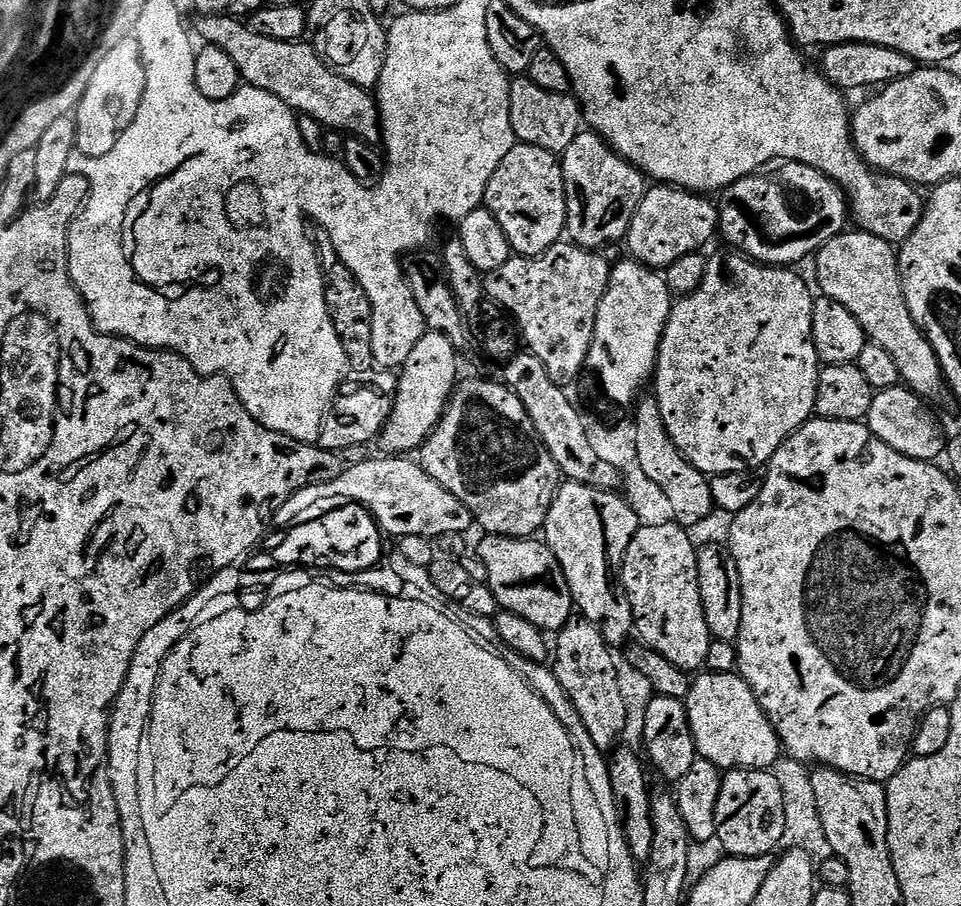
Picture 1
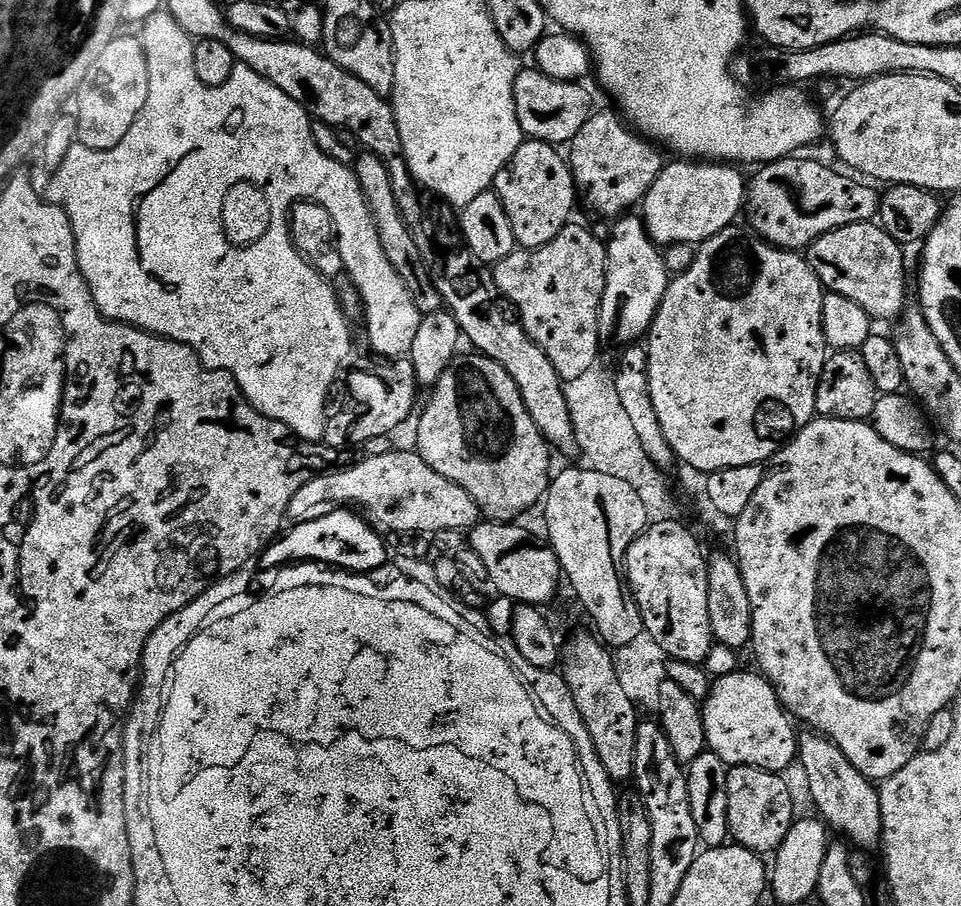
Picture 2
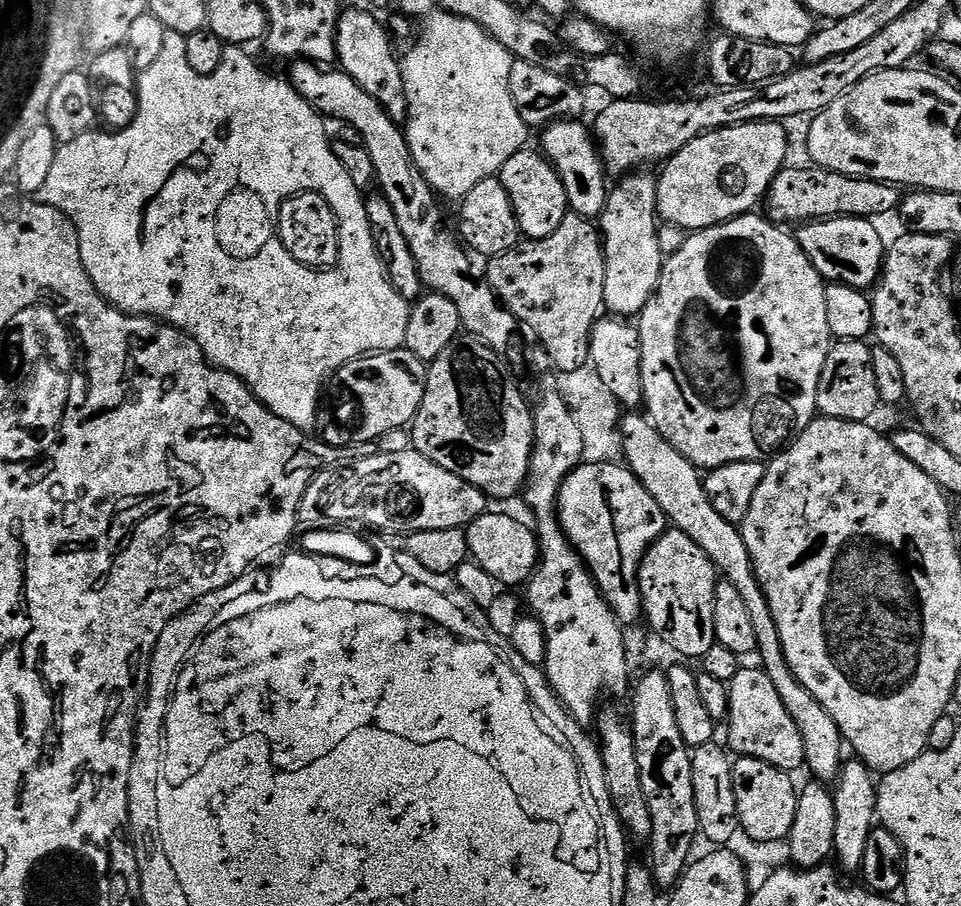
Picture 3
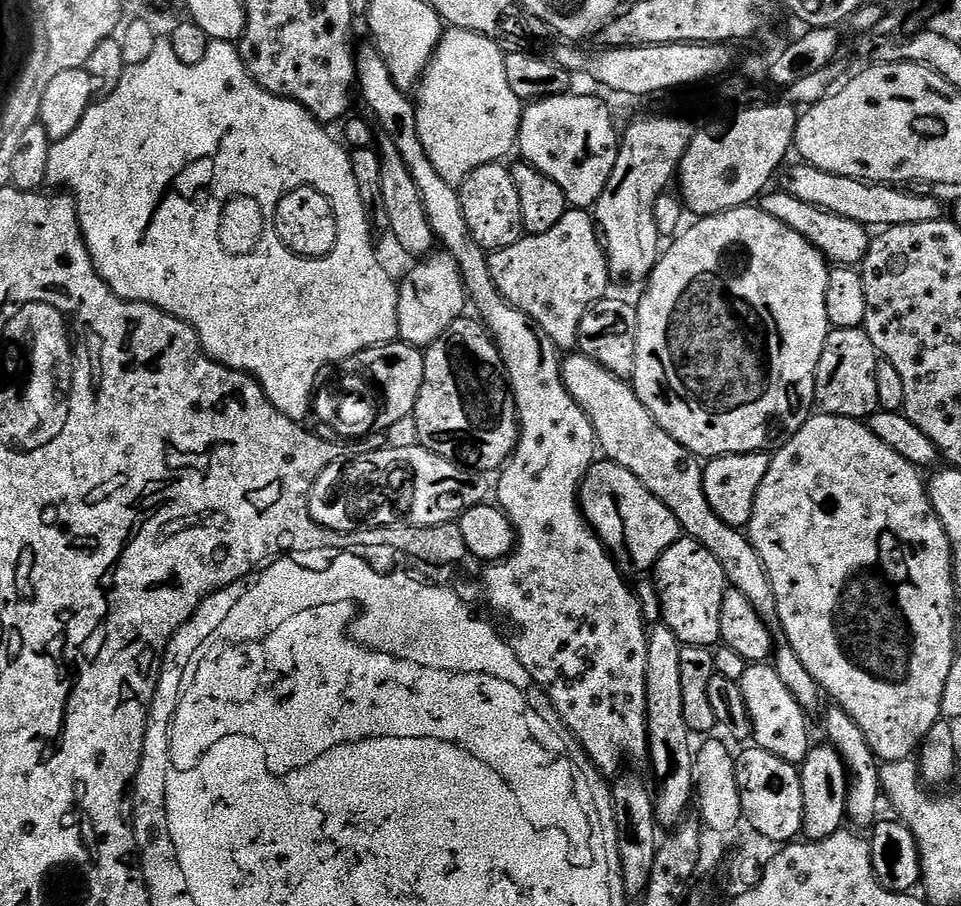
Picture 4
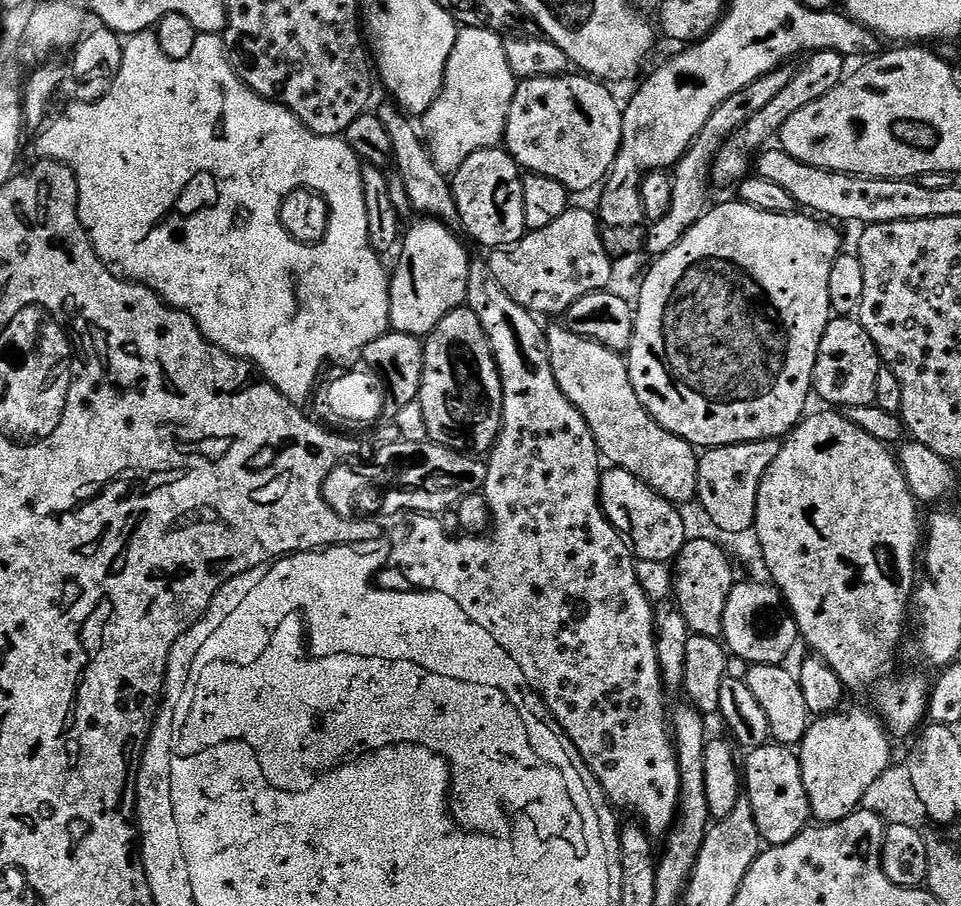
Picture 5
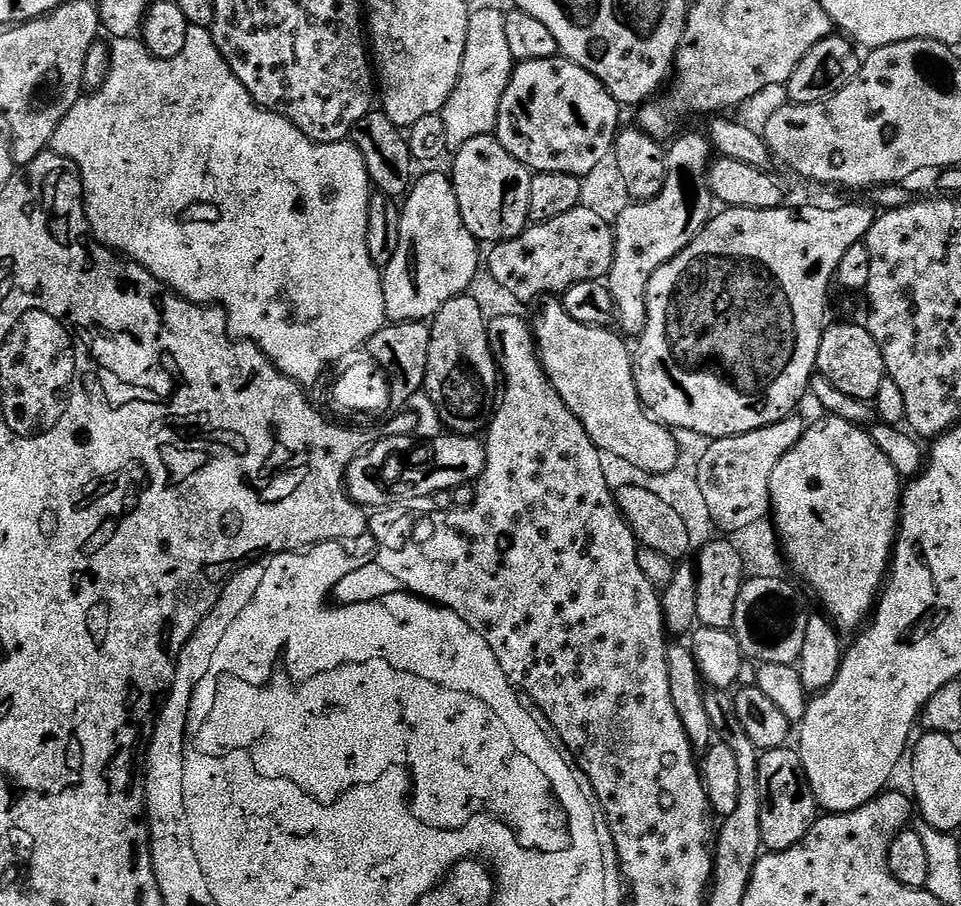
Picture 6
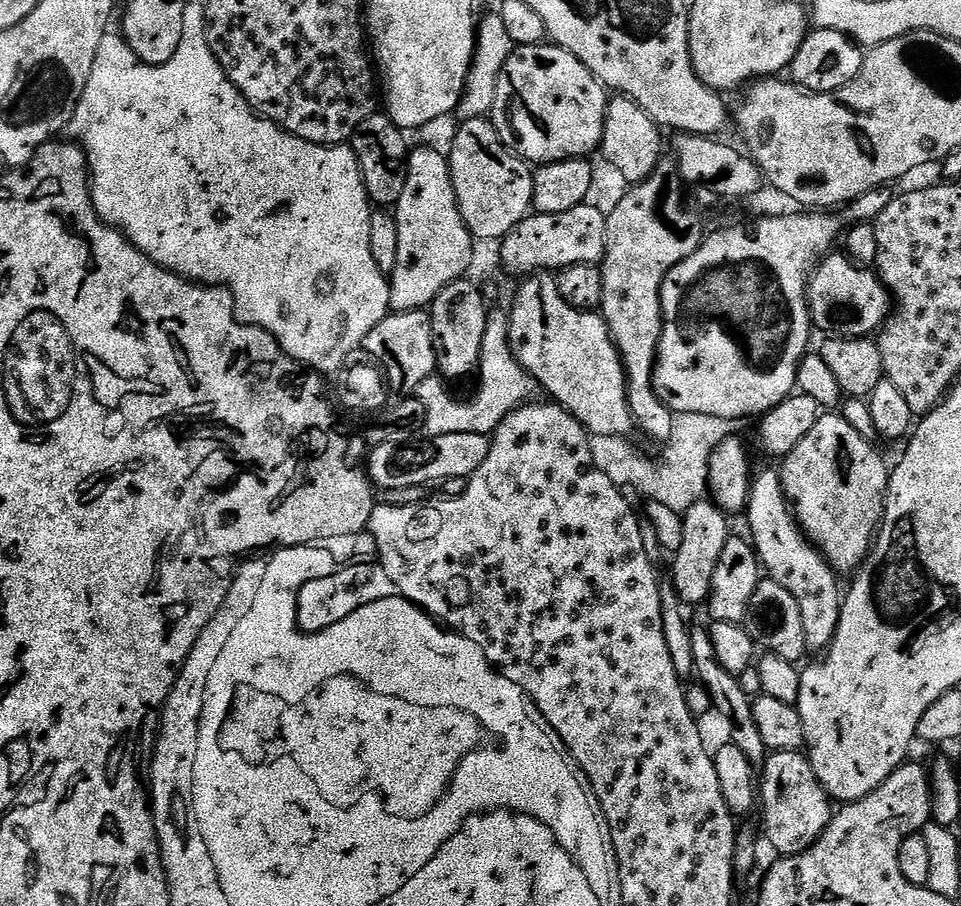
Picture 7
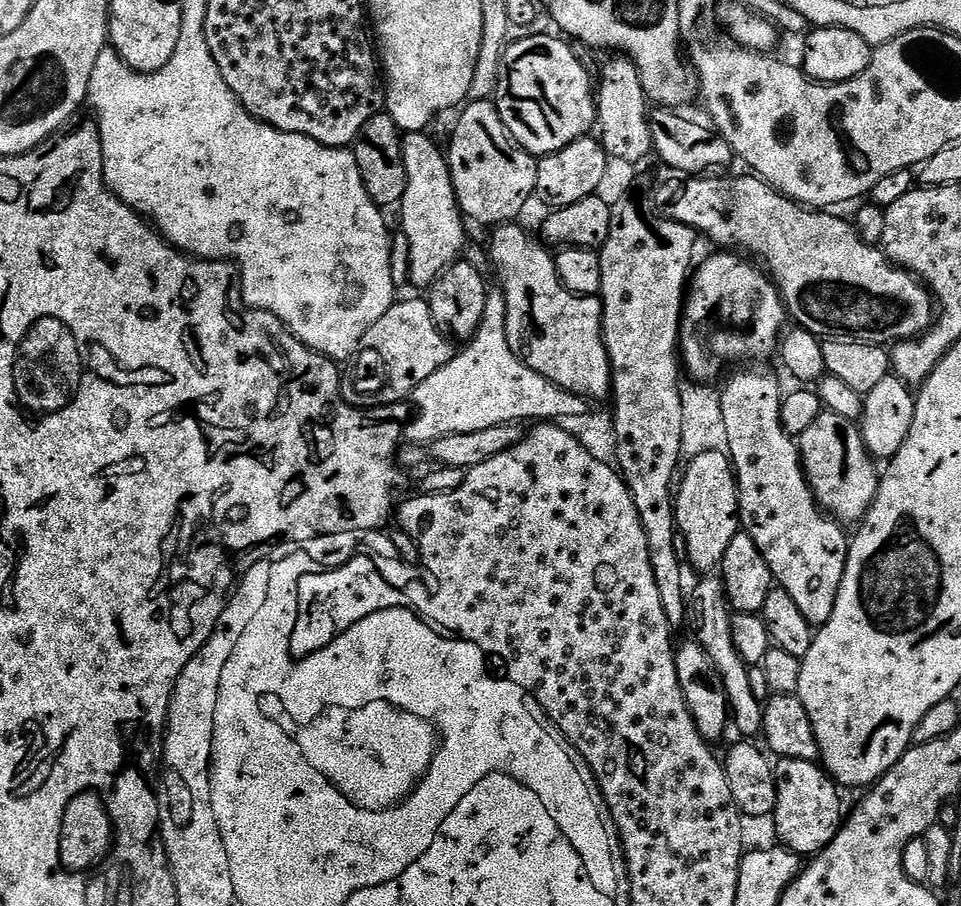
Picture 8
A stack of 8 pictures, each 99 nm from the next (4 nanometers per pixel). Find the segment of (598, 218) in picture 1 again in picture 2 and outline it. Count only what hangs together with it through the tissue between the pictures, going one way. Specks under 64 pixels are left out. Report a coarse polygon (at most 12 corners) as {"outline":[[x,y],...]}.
{"outline":[[593,111],[566,159],[600,216],[631,213],[666,156]]}

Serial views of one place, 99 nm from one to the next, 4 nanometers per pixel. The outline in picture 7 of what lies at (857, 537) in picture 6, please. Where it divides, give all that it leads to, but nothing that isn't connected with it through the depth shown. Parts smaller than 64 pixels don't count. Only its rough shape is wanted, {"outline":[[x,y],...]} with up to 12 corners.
{"outline":[[843,414],[782,460],[801,528],[855,573],[890,468]]}

